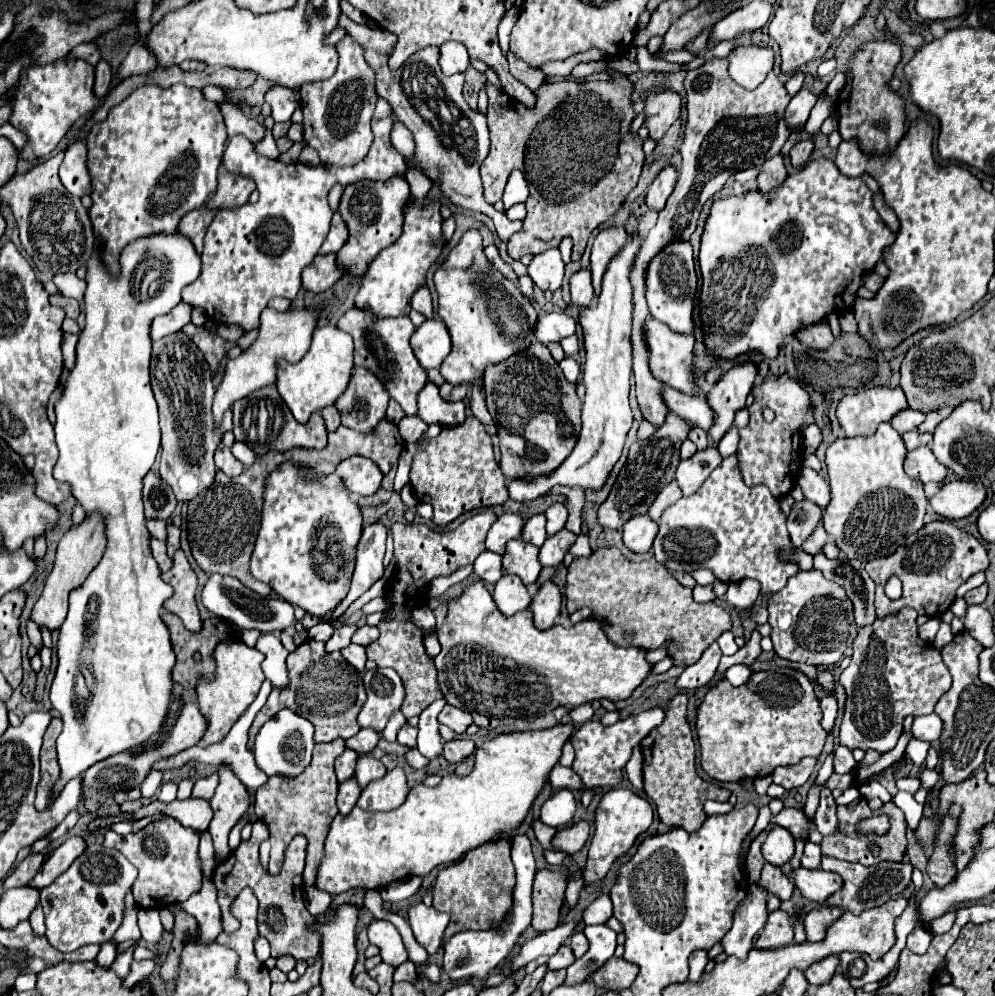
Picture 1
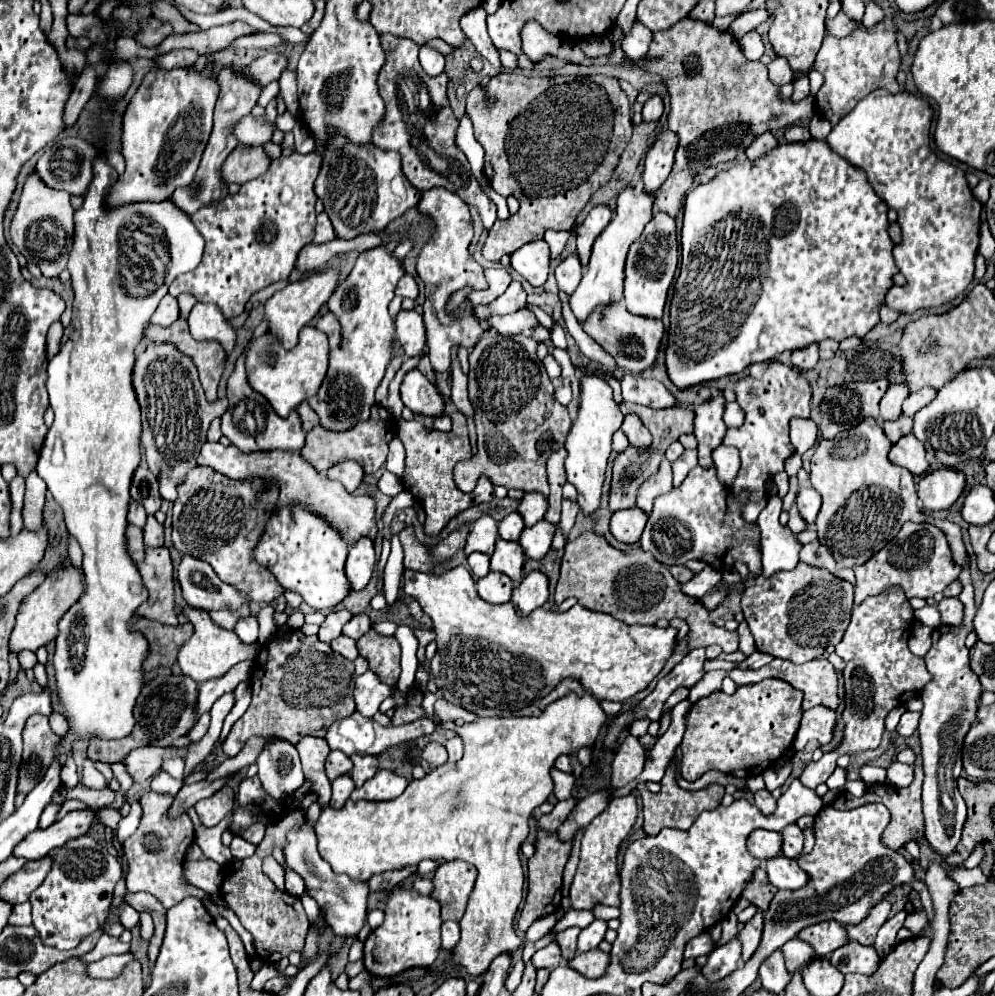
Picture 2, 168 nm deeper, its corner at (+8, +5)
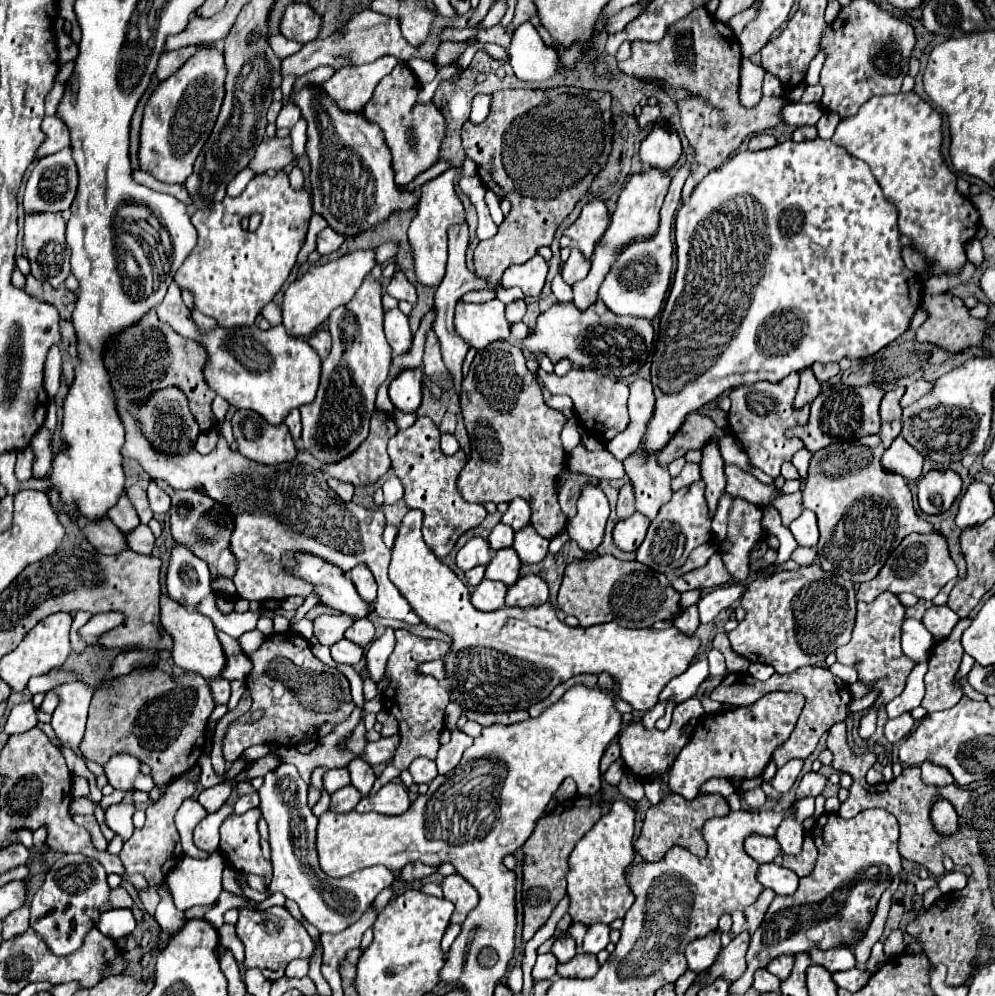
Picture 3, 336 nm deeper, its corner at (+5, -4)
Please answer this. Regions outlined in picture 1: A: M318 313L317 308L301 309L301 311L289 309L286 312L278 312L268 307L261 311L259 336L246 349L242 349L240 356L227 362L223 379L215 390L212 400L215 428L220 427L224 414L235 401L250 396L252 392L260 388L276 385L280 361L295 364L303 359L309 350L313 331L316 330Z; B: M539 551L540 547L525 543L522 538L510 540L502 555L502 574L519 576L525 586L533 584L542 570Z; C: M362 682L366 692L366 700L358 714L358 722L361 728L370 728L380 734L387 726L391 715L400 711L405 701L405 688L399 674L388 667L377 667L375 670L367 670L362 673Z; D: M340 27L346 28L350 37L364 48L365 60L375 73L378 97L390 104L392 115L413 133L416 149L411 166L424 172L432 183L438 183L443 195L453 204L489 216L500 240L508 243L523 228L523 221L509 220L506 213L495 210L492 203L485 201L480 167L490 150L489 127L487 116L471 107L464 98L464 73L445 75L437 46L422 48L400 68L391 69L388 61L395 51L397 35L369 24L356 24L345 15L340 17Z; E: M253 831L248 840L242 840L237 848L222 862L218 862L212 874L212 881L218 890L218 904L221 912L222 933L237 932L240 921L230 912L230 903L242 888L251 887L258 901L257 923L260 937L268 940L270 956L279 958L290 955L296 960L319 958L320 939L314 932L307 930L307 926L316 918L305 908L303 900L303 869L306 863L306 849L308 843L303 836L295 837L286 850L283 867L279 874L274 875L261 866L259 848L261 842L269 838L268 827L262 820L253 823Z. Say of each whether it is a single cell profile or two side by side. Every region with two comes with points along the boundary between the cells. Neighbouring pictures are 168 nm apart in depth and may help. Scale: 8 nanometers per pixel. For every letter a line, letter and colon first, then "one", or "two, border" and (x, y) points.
A: one
B: one
C: one
D: one
E: one

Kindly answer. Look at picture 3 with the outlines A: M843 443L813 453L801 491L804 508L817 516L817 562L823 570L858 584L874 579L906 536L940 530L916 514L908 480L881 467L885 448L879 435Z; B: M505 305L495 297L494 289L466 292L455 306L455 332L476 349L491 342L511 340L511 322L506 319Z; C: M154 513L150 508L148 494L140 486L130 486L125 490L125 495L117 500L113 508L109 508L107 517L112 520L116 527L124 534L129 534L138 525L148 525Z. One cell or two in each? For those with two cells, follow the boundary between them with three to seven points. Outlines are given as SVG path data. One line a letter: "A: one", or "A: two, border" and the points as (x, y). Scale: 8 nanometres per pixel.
A: one
B: two, border (495, 297), (484, 302), (461, 301)
C: two, border (126, 495), (135, 509), (140, 523)

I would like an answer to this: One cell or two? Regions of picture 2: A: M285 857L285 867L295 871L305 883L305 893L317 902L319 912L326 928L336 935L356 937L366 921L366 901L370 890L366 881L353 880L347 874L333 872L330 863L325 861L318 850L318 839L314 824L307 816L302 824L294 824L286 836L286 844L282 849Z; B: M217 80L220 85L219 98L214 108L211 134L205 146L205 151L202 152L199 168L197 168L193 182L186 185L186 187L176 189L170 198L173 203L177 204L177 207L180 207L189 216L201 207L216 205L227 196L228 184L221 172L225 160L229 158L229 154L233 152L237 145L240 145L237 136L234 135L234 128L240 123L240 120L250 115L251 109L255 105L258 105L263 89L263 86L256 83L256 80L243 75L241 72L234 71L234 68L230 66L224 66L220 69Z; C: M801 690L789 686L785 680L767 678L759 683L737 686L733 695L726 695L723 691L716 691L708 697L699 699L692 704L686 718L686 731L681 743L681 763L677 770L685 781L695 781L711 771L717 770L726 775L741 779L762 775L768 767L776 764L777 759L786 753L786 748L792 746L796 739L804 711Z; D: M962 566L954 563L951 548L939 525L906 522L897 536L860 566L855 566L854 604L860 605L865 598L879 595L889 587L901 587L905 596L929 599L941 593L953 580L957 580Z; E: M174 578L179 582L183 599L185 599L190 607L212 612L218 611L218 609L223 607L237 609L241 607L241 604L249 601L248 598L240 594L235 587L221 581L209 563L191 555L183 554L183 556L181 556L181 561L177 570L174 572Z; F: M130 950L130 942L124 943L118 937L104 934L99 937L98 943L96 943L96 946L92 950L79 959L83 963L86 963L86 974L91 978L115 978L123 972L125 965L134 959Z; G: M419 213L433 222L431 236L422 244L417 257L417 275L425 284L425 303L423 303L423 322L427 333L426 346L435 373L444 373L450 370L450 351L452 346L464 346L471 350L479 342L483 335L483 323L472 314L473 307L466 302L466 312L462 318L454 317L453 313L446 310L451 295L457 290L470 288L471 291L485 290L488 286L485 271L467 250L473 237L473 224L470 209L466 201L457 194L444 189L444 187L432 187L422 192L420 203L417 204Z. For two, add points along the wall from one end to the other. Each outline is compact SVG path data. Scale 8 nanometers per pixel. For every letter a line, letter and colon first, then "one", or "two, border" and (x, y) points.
A: one
B: one
C: one
D: one
E: one
F: two, border (130, 952), (107, 954), (86, 964)
G: one

